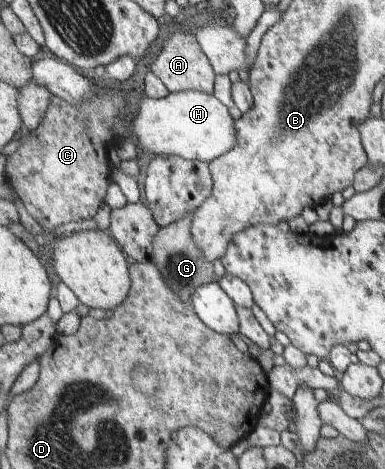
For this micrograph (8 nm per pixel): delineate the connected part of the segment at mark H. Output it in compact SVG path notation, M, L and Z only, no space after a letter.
M198 90L169 93L163 98L146 96L129 119L143 154L148 157L180 156L210 163L237 144L236 121L228 107L212 94Z

